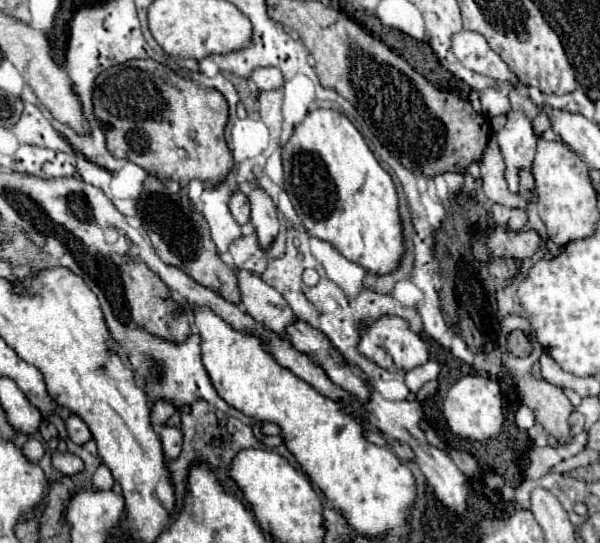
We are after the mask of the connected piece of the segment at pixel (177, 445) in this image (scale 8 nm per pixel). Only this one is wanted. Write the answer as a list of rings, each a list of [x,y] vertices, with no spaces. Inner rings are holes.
[[[162,427],[160,429],[160,439],[162,439],[162,449],[164,449],[164,455],[168,461],[174,461],[178,459],[180,455],[180,449],[182,449],[182,433],[180,429],[174,429],[174,427]]]

